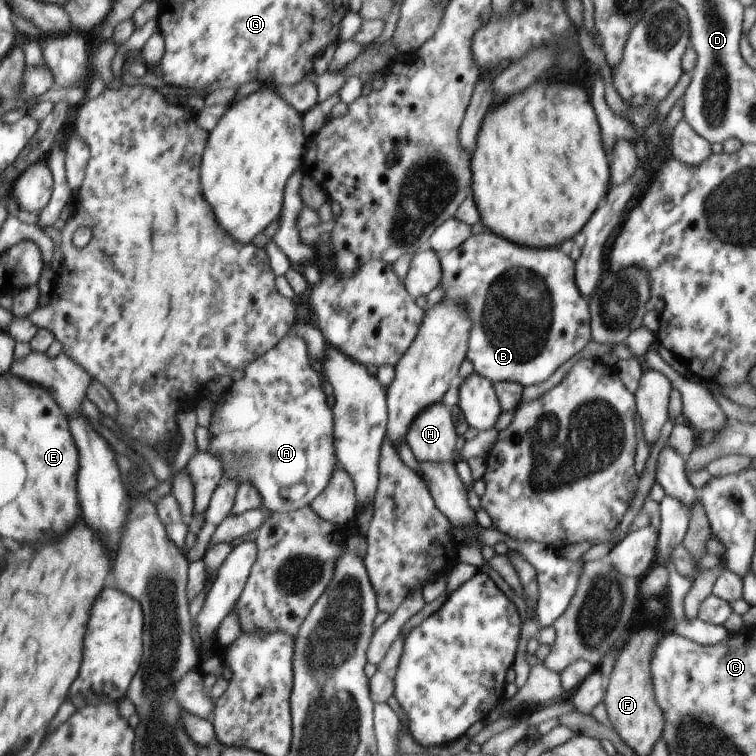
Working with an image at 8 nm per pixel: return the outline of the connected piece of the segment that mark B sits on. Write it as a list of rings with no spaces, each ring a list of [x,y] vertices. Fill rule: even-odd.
[[[478,233],[470,235],[459,246],[438,257],[441,268],[441,282],[439,288],[443,290],[442,300],[445,302],[453,302],[455,306],[461,306],[465,310],[465,314],[469,314],[472,319],[472,332],[469,337],[469,352],[466,358],[471,362],[475,373],[487,378],[493,382],[507,381],[521,384],[522,387],[533,386],[541,382],[545,382],[552,373],[557,372],[557,368],[566,360],[569,360],[573,354],[577,354],[589,342],[589,311],[587,300],[579,294],[575,282],[573,282],[573,260],[569,256],[565,256],[561,250],[557,248],[549,248],[549,250],[531,250],[531,248],[519,248],[503,238],[497,238],[497,235],[491,233]]]

